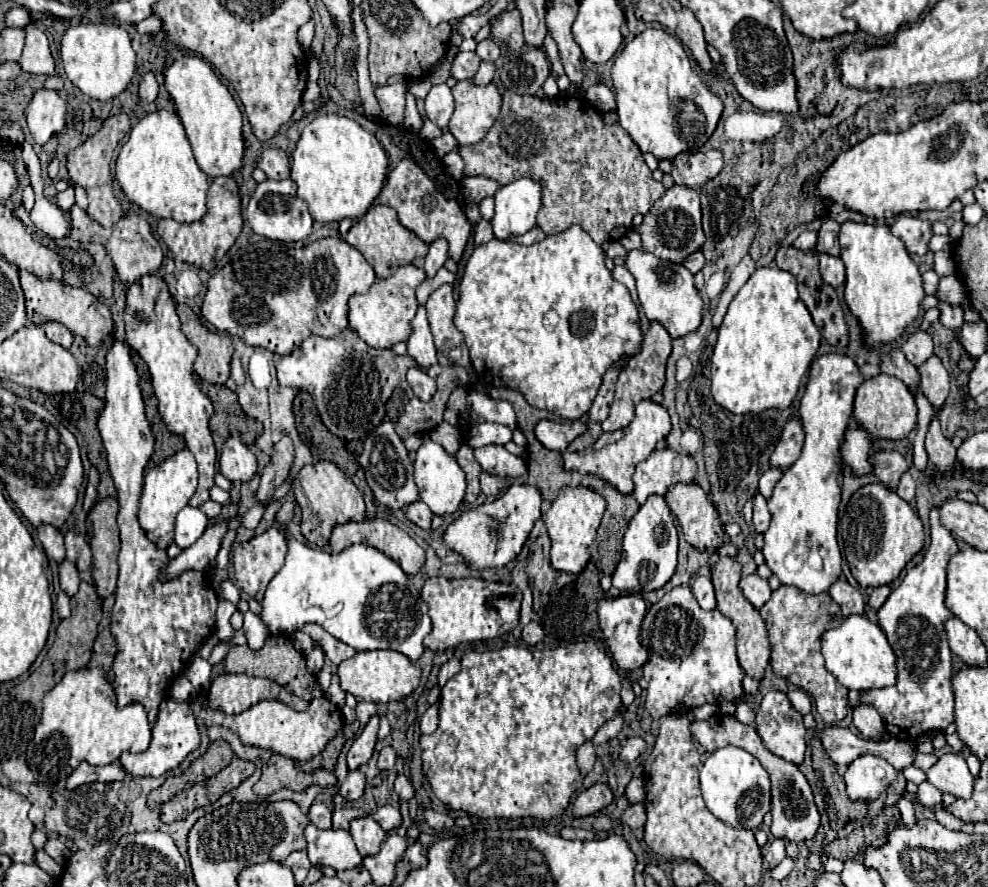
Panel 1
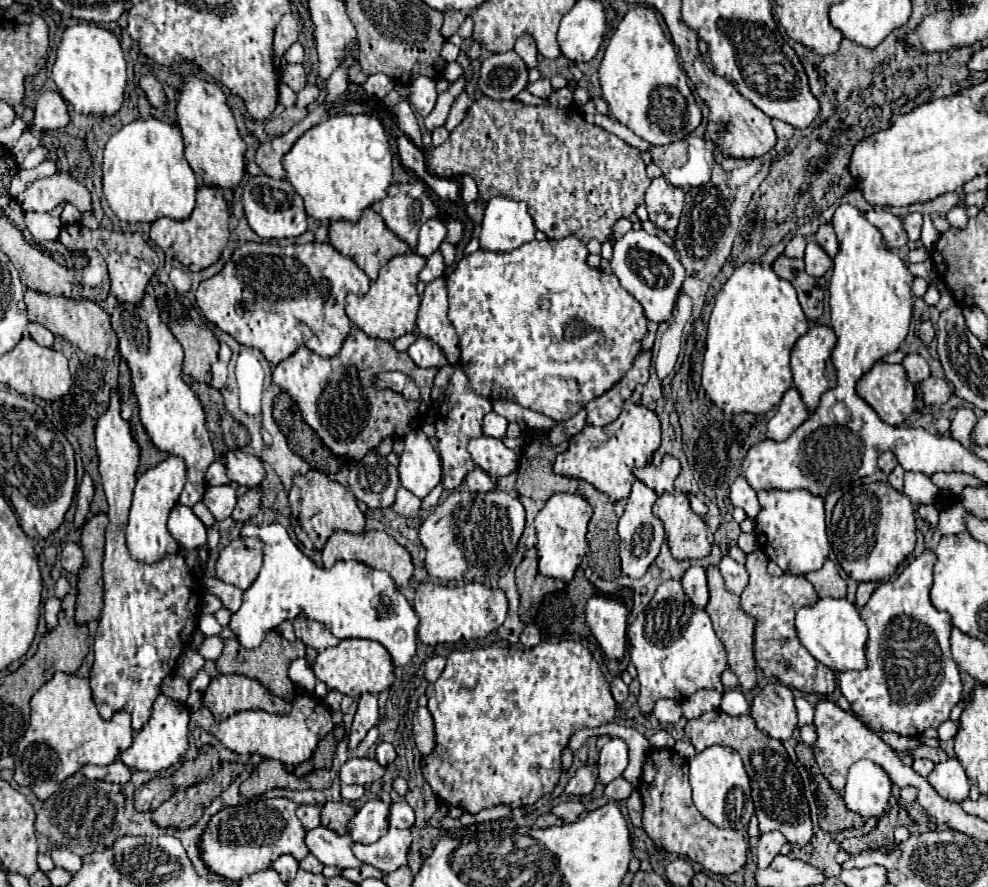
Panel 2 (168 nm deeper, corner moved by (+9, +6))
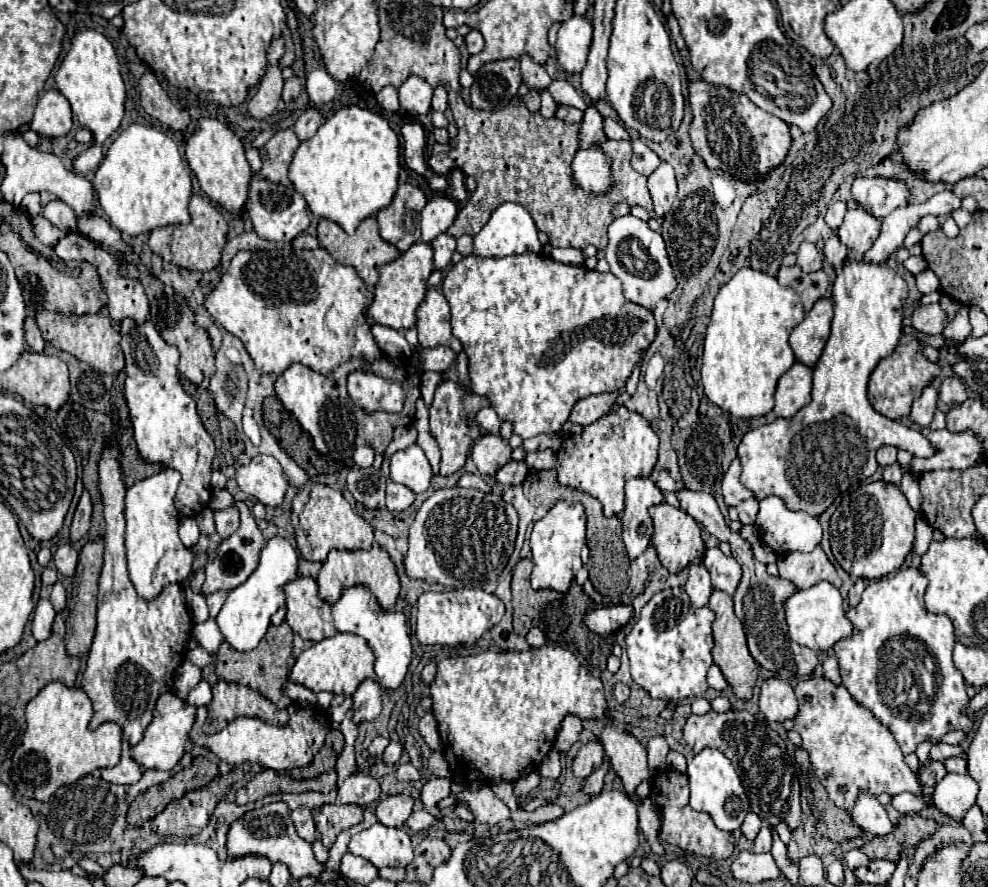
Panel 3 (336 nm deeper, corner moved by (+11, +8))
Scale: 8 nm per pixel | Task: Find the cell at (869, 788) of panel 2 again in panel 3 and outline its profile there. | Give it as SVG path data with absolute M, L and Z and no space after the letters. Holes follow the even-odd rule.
M862 790L856 798L854 808L850 810L852 820L868 834L872 836L884 836L890 834L894 824L890 822L886 808L878 802L878 796L868 794L868 790Z

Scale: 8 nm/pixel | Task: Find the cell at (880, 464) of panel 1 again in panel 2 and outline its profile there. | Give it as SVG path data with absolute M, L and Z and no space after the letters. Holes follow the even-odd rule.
M884 452L884 454L880 454L880 458L878 458L878 466L880 466L880 470L882 470L884 474L890 474L890 472L896 468L896 464L898 464L898 460L896 460L896 456L894 456L892 452Z

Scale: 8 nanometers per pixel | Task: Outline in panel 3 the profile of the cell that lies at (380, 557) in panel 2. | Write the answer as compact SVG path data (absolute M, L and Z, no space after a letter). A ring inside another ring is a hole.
M374 544L370 550L330 550L328 558L324 560L320 572L318 572L318 588L320 588L320 598L334 604L338 598L340 598L340 592L346 588L346 586L352 586L352 584L366 584L370 586L372 594L376 596L376 600L380 602L380 606L384 610L390 610L400 594L400 576L396 572L396 564L392 562L390 554L386 552L386 548Z

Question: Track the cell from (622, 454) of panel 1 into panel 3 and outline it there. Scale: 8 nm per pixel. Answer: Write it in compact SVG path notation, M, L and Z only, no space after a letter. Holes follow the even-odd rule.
M620 406L616 412L602 416L582 428L578 436L566 436L558 452L558 482L588 492L604 506L604 516L616 516L624 510L624 482L634 476L650 476L658 460L658 434L638 412Z

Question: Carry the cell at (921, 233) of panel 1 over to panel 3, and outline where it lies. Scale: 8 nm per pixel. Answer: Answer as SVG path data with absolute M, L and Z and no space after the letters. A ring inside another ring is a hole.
M850 208L844 216L844 222L838 230L838 238L842 244L846 244L858 258L862 258L864 252L868 252L874 244L874 240L880 236L882 230L882 218L872 218L868 210Z

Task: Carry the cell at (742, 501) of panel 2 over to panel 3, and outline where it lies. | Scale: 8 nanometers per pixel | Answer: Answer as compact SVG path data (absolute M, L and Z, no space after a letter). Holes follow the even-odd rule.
M736 458L732 464L730 464L730 470L724 474L724 480L722 480L722 496L724 496L724 502L728 506L738 506L738 502L742 500L748 500L748 498L754 498L754 494L740 482L740 460Z

